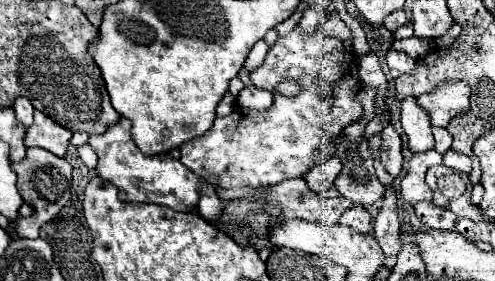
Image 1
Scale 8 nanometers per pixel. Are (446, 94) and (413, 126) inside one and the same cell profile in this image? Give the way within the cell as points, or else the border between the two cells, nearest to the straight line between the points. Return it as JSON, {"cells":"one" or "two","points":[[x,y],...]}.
{"cells":"two","points":[[417,97],[418,104],[420,104],[420,106],[424,108],[424,110],[426,110],[426,112],[428,112],[428,114],[430,115],[431,126]]}

